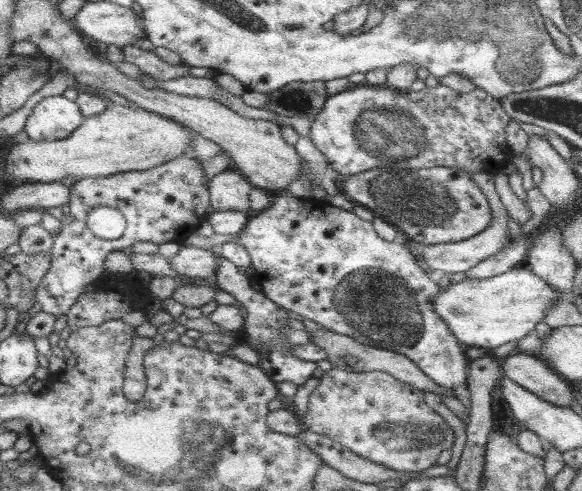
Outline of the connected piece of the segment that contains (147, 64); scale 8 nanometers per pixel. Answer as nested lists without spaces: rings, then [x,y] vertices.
[[[134,45],[121,48],[125,61],[139,67],[141,72],[156,80],[171,80],[189,75],[191,66],[188,64],[171,65],[161,60],[153,51],[143,50]]]

